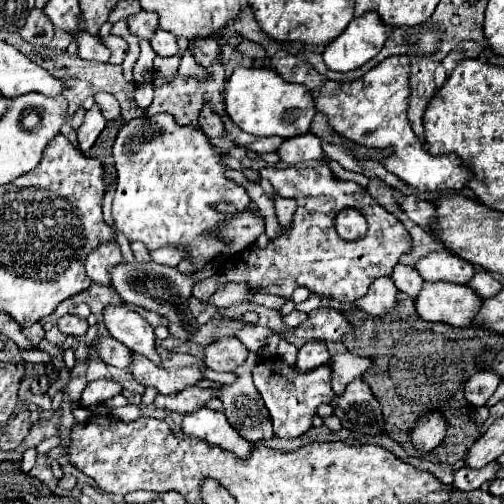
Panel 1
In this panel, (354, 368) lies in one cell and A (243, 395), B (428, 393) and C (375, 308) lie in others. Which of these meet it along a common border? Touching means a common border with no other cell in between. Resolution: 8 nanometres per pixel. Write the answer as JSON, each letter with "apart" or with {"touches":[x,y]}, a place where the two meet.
{"A":"apart","B":{"touches":[361,356]},"C":"apart"}

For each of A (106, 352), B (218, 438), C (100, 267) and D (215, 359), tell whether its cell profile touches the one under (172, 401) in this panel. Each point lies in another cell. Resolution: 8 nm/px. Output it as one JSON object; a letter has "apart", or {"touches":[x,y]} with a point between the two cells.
{"A":"apart","B":{"touches":[194,411]},"C":"apart","D":"apart"}

